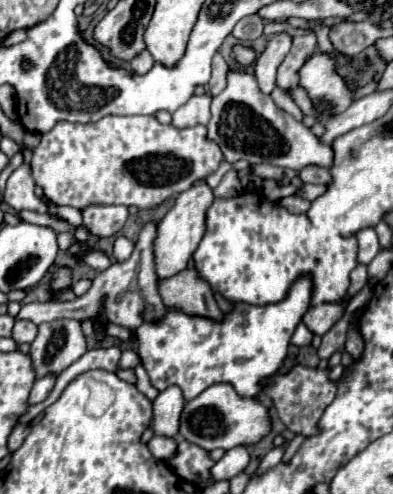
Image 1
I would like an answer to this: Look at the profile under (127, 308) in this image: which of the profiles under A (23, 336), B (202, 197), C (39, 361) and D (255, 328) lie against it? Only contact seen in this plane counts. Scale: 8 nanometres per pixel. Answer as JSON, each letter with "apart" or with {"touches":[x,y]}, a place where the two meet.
{"A":{"touches":[28,320]},"B":{"touches":[153,254]},"C":{"touches":[60,318]},"D":{"touches":[152,321]}}

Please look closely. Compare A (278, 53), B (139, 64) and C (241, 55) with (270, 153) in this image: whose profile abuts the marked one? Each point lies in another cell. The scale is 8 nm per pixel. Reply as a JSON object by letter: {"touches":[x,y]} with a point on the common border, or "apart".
{"A":{"touches":[257,83]},"B":"apart","C":{"touches":[241,66]}}

